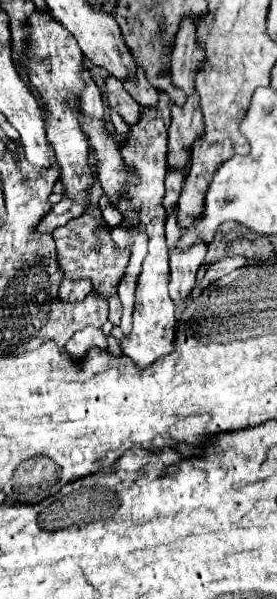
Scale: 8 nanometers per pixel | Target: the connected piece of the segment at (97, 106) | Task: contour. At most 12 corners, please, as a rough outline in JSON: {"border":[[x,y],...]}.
{"border":[[84,73],[86,89],[82,91],[82,113],[104,119],[100,89],[90,73]]}

